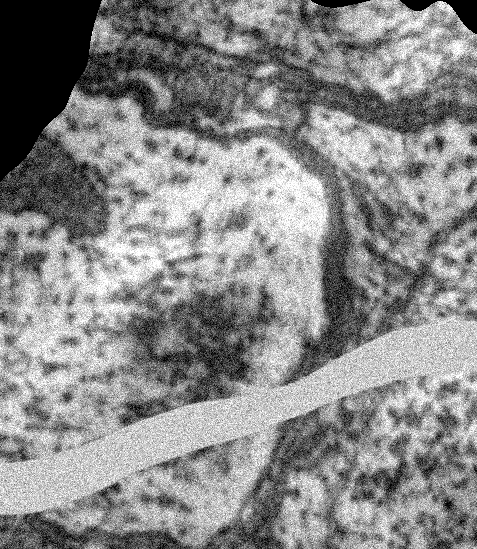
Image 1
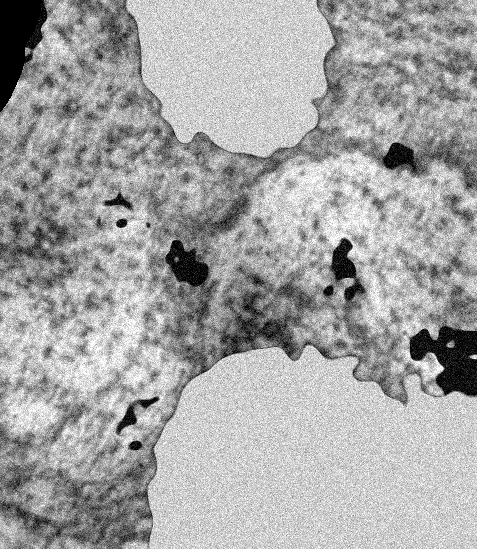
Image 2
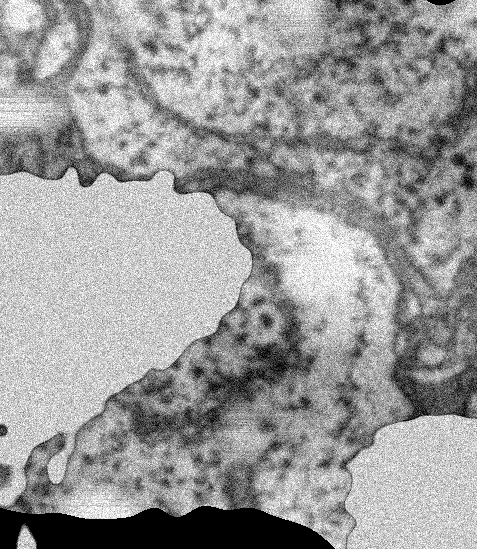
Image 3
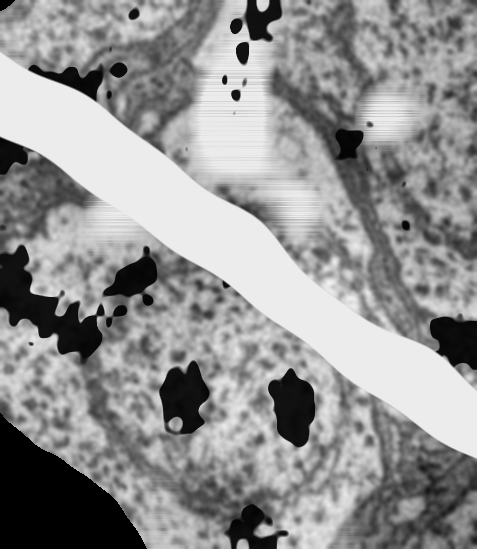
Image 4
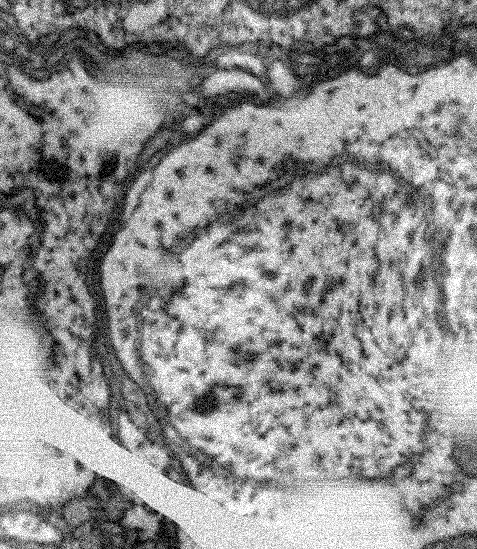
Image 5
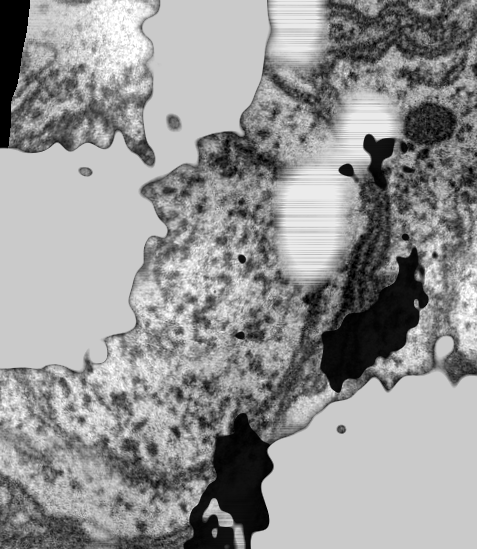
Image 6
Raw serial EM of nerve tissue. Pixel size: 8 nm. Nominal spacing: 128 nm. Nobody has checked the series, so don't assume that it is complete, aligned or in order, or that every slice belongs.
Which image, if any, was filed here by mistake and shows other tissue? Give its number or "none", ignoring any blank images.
none

